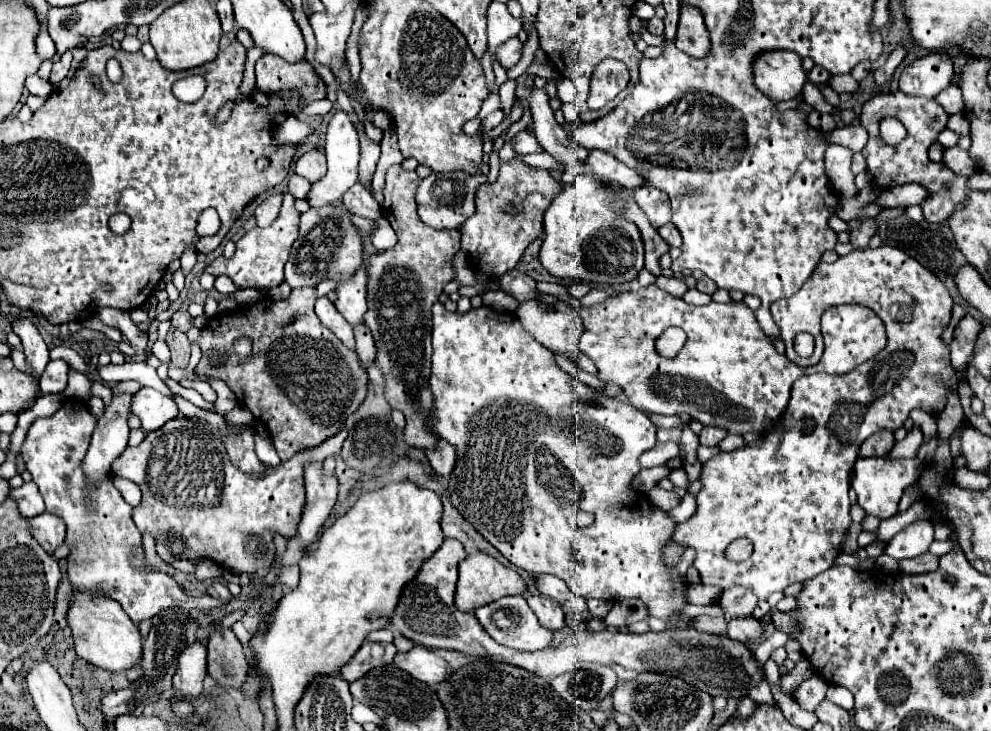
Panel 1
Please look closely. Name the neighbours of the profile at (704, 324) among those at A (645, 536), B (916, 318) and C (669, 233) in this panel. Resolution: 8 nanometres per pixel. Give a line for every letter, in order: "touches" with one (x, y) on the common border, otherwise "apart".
A: touches (636, 407)
B: touches (781, 416)
C: apart

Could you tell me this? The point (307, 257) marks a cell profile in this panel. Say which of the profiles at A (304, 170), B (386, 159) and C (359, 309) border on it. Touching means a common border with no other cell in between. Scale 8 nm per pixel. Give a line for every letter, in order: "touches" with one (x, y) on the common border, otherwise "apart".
A: apart
B: apart
C: touches (352, 275)

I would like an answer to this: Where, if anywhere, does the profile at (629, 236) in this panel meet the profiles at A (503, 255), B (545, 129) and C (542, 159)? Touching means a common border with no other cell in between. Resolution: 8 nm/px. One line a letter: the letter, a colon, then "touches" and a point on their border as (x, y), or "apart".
A: touches (546, 210)
B: touches (575, 180)
C: apart

